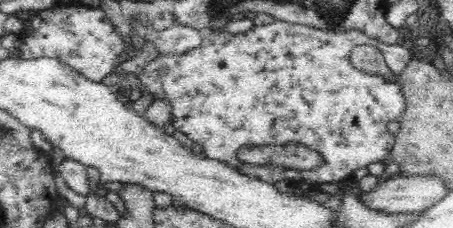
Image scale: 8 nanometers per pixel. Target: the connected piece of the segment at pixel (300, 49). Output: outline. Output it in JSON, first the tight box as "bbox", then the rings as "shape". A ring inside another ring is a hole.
{"bbox":[133,19,412,184],"shape":[[[280,19],[253,26],[238,35],[226,31],[204,31],[201,34],[200,47],[184,53],[158,54],[155,59],[146,62],[142,72],[134,75],[133,79],[142,93],[152,93],[155,99],[163,99],[170,104],[175,129],[182,131],[190,141],[199,143],[208,159],[223,161],[248,177],[260,178],[268,183],[294,179],[318,184],[352,181],[356,169],[389,159],[395,135],[386,125],[388,121],[398,121],[406,107],[403,91],[397,82],[397,77],[412,57],[406,47],[381,43],[360,30],[322,30]],[[360,45],[370,45],[380,50],[392,77],[383,78],[356,69],[350,61],[350,52]],[[259,145],[306,146],[318,151],[323,163],[313,170],[296,170],[238,160],[236,151],[240,147]]]}

